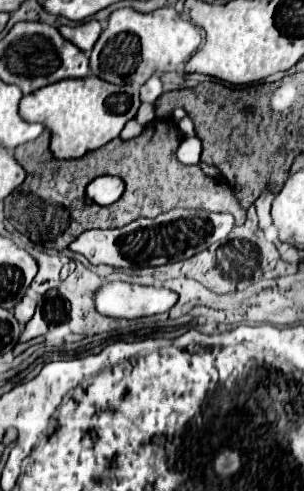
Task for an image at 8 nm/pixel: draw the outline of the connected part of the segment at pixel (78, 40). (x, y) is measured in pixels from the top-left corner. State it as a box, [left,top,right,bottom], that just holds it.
[59,19,101,51]

